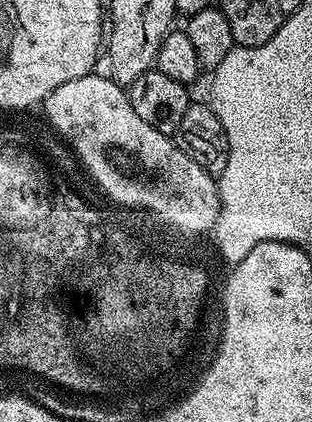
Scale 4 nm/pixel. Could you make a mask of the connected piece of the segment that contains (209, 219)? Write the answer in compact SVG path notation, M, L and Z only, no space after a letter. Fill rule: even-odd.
M93 73L66 81L66 85L58 85L58 89L44 98L43 116L52 131L74 152L92 183L104 183L104 187L108 187L116 199L124 203L144 203L144 207L160 211L164 219L172 219L172 223L188 227L188 231L203 231L208 235L217 226L216 219L220 216L217 180L206 169L202 169L198 161L190 161L190 157L186 157L186 153L182 153L182 149L169 136L154 129L154 125L146 125L146 121L134 113L127 90L115 79Z

